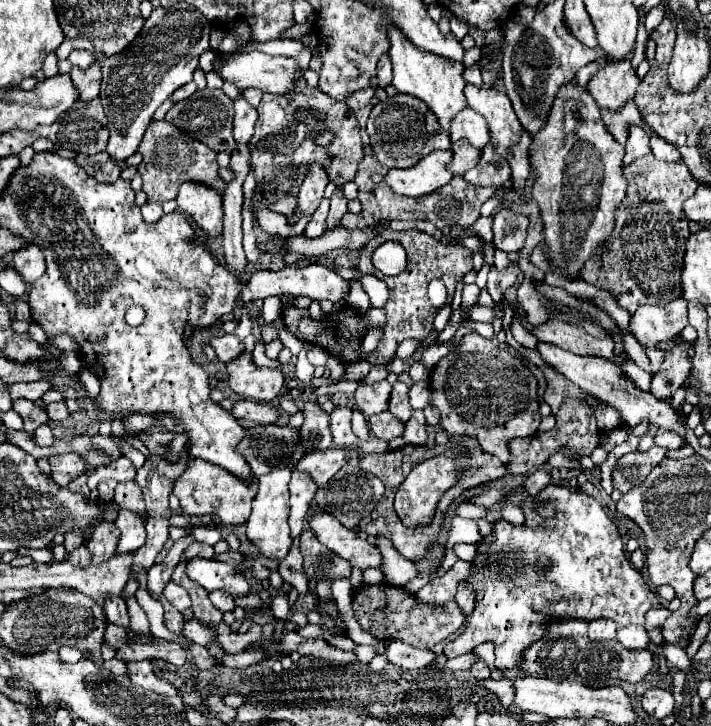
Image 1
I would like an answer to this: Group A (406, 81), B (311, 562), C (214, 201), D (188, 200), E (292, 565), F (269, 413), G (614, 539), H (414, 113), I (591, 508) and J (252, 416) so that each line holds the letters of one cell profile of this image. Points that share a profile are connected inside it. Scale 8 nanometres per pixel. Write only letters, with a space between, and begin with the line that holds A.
A
B
C D
E
F J
G I
H

